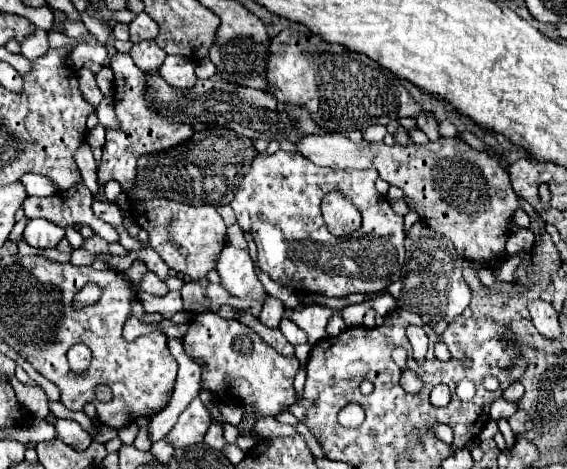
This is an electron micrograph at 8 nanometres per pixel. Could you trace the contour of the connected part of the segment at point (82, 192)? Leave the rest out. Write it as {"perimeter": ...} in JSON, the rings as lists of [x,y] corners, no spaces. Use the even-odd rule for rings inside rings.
{"perimeter":[[[79,182],[71,190],[55,192],[53,196],[47,196],[47,198],[27,198],[23,202],[23,210],[29,220],[45,218],[61,228],[75,226],[75,224],[87,224],[103,240],[119,242],[117,230],[109,226],[107,222],[99,220],[93,214],[91,204],[93,204],[93,194],[83,182]]]}

